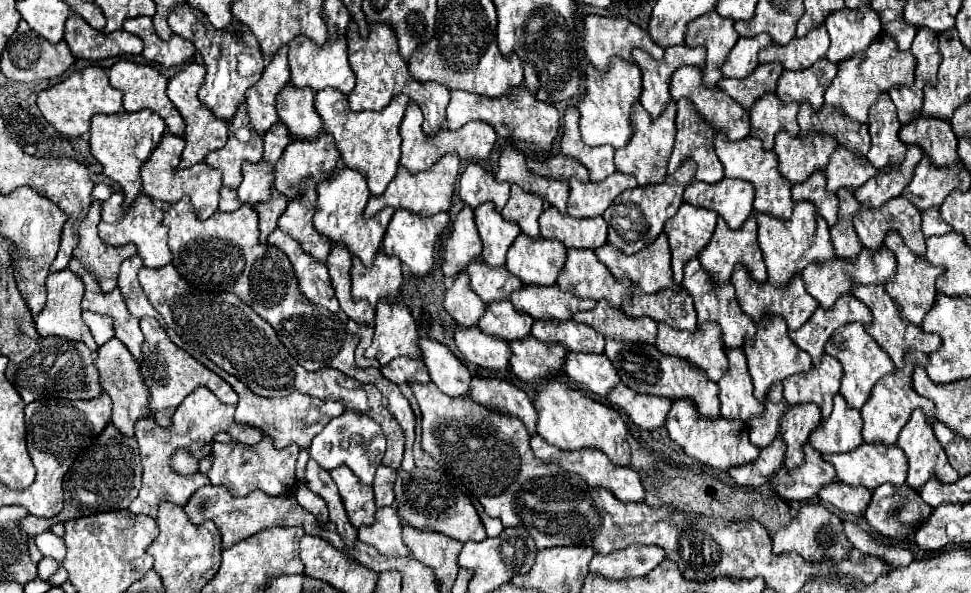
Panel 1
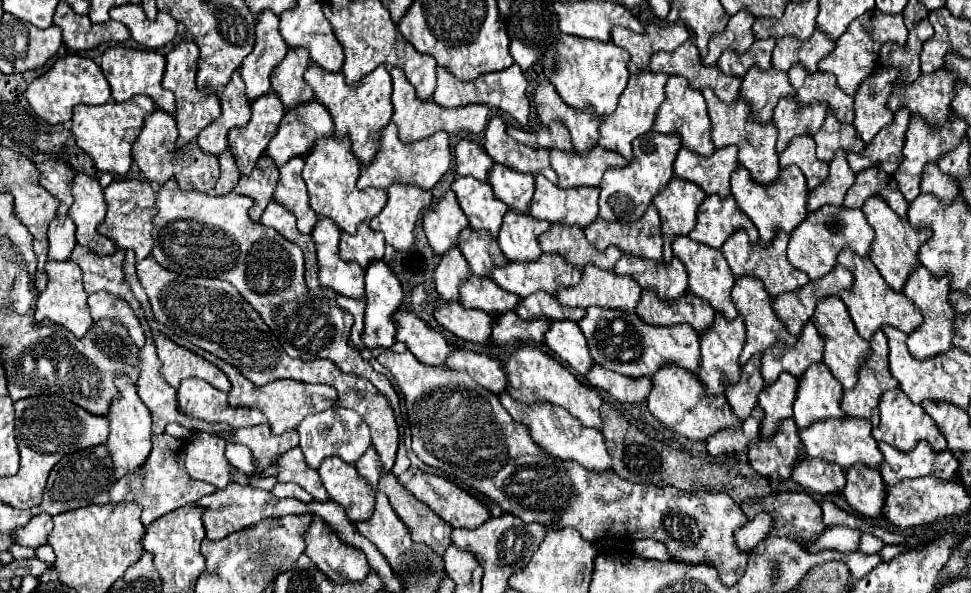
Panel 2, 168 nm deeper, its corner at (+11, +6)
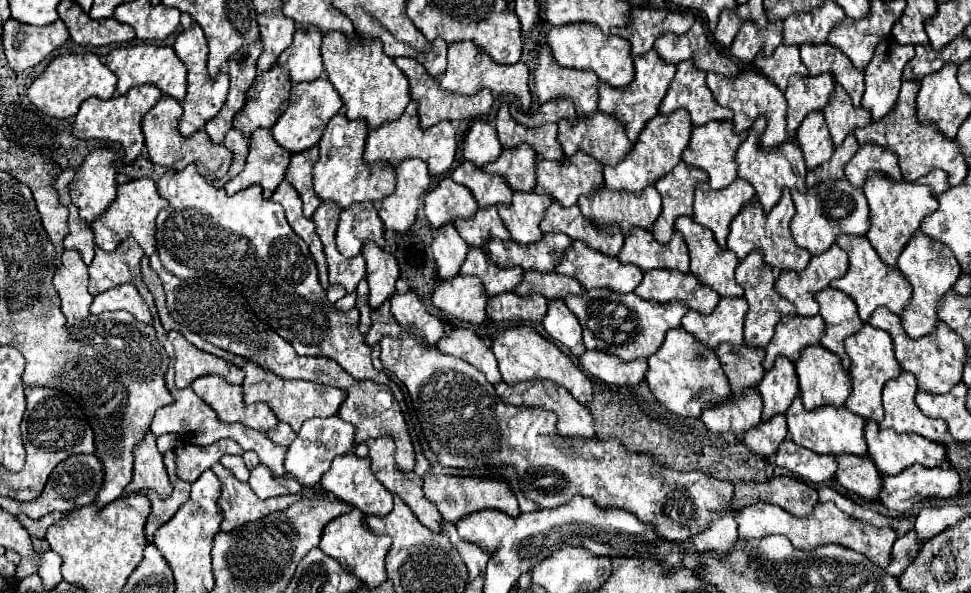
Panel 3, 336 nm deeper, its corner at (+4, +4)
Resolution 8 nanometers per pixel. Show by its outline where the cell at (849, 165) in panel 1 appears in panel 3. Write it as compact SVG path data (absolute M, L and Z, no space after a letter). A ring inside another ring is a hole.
M835 84L835 90L831 92L831 98L823 108L823 114L835 146L843 142L843 138L851 134L855 126L865 126L871 122L871 114L861 106L855 108L849 94L839 84Z

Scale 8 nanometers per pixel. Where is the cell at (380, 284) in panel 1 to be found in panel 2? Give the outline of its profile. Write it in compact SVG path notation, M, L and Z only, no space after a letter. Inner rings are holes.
M360 224L356 236L342 232L340 236L340 258L344 262L358 262L362 270L366 270L372 262L384 258L384 236L380 232L372 232L368 224Z

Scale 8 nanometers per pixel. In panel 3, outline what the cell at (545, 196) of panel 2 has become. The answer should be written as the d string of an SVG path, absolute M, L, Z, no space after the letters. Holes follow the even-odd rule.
M575 152L571 158L563 158L563 160L545 160L545 158L537 158L535 160L535 168L537 168L537 184L535 184L535 192L539 194L551 194L553 200L557 200L561 206L573 206L577 204L577 198L581 194L591 194L593 190L603 186L603 168L601 164L587 152Z

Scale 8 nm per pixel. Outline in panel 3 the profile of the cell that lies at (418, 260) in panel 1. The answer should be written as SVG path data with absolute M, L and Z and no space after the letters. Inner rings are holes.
M405 158L397 166L395 192L379 202L379 218L385 228L405 232L413 222L421 194L427 192L431 176L427 162L419 158Z

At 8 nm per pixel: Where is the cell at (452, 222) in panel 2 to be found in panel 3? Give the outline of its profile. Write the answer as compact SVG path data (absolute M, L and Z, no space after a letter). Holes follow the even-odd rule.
M449 176L441 178L441 182L425 194L425 216L433 228L453 222L455 218L471 218L477 208L473 192Z

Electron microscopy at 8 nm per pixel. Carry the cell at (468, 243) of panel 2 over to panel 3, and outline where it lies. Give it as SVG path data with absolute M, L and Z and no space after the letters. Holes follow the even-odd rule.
M489 206L485 210L477 210L475 216L463 220L463 218L455 218L455 228L459 230L459 234L463 236L463 240L469 246L479 246L479 248L487 248L487 242L491 238L501 238L501 240L509 240L509 230L505 228L503 220L497 214L495 206Z

